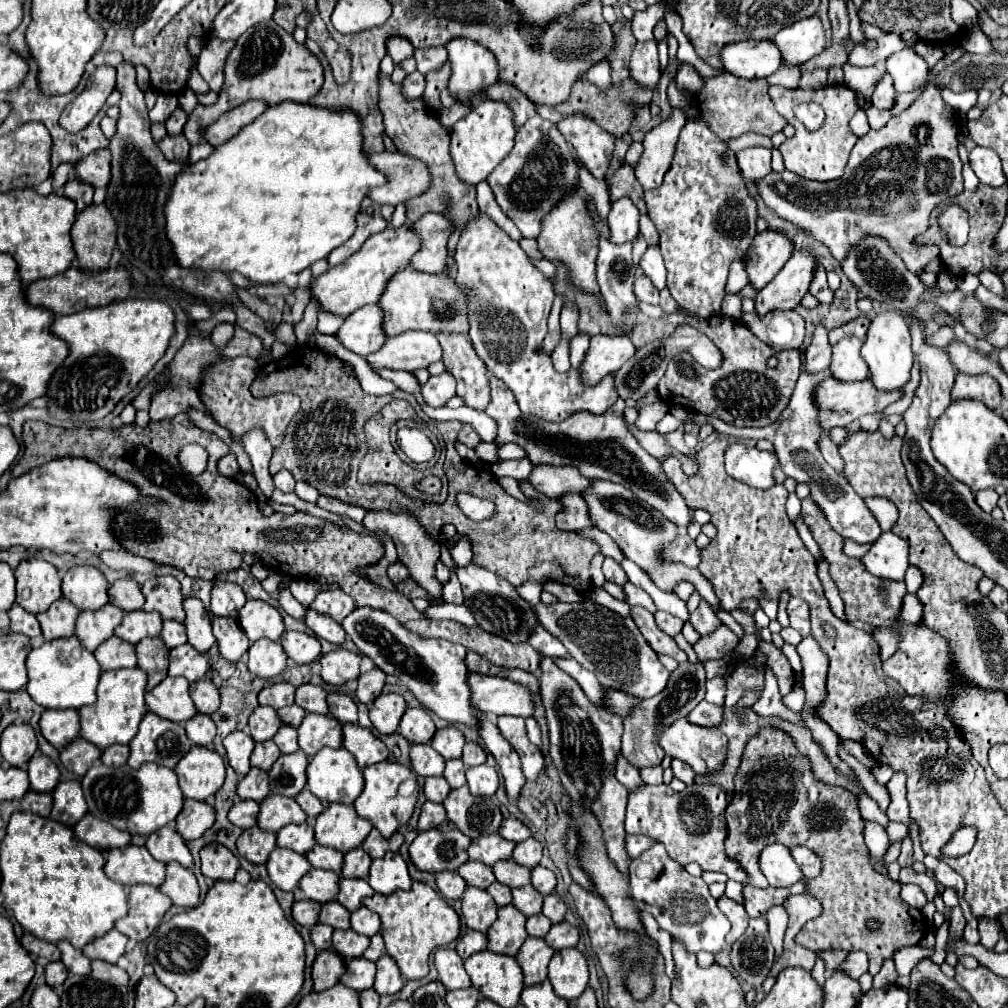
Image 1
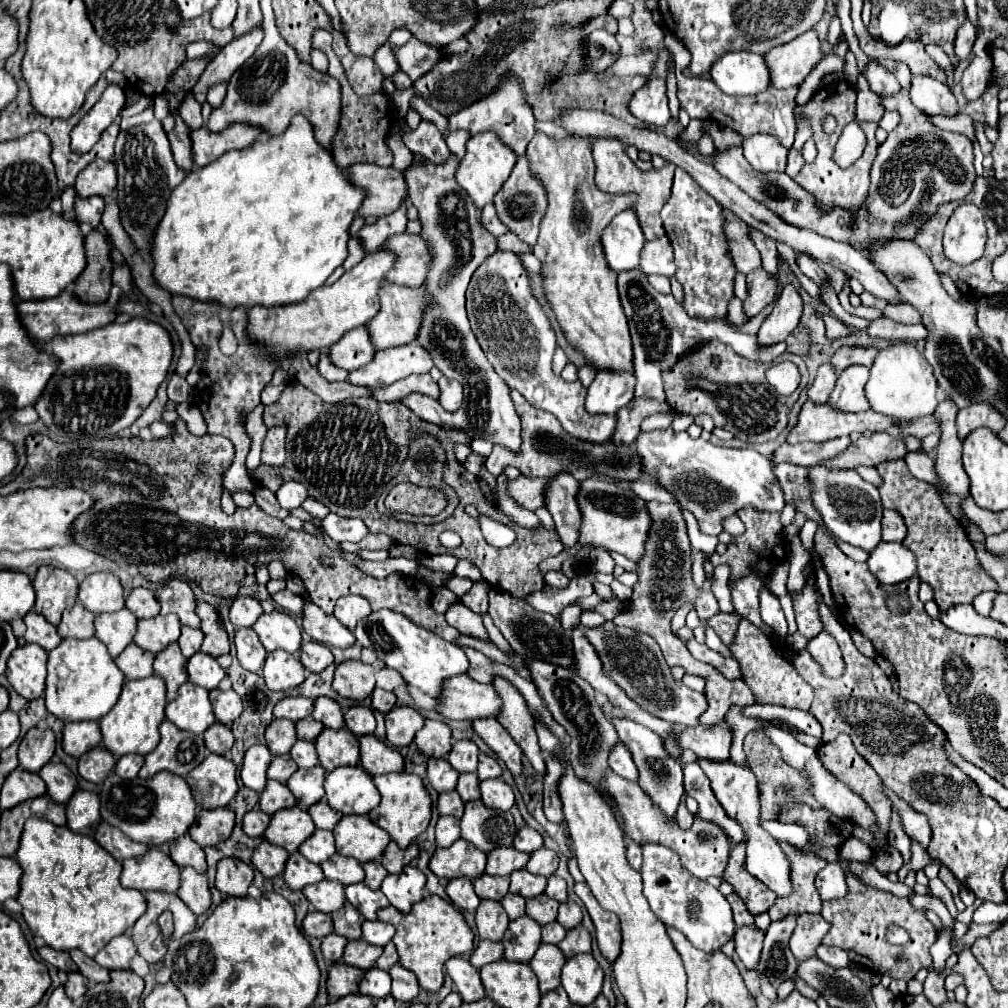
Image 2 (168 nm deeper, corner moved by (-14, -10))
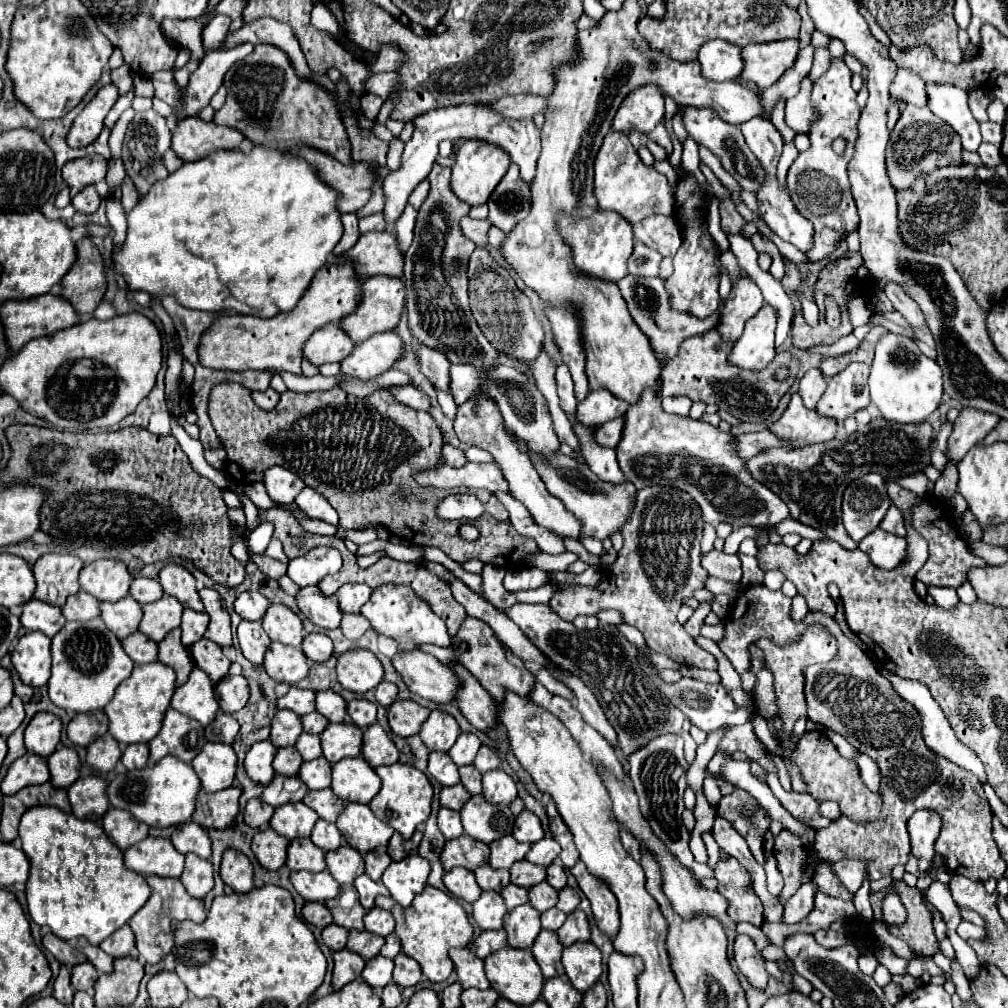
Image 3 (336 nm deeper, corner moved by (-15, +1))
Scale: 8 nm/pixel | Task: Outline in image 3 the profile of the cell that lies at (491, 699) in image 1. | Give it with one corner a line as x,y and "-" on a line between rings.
409,650
397,652
391,662
413,694
439,704
453,702
459,682
455,672
447,664
441,664
435,656
421,650

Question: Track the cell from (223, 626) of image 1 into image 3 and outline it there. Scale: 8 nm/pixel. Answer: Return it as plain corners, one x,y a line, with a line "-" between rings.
243,620
237,628
237,636
239,636
239,646
241,646
243,656
257,666
263,664
263,656
269,648
271,640
265,634
265,630
261,628
261,622

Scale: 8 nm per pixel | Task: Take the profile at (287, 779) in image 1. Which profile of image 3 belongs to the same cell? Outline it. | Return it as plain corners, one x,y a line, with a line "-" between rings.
321,756
311,762
303,762
299,778
309,786
309,790
323,790
331,786
331,764

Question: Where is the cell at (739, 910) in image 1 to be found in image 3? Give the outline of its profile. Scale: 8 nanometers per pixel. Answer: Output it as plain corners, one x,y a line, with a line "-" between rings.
737,934
735,944
733,944
733,958
735,958
739,972
747,978
747,982
755,990
765,990
765,986
769,982
769,972
765,970
765,966
763,966
765,960
757,952
757,948
749,936

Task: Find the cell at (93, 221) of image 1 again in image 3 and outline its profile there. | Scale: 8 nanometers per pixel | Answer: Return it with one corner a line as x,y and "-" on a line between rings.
81,238
75,248
77,262
61,280
61,296
83,316
91,314
105,294
105,268
97,246
89,238

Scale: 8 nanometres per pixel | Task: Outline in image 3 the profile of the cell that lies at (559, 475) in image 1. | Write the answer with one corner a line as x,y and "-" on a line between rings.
467,462
461,468
441,466
417,472
413,476
419,486
435,486
435,488
483,488
489,492
503,490
507,492
507,482
503,482
503,474
495,464
473,464

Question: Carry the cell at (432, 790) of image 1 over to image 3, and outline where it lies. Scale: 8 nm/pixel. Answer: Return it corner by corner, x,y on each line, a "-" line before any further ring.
461,784
441,790
441,806
449,808
449,810
461,810
469,798
471,798
471,794

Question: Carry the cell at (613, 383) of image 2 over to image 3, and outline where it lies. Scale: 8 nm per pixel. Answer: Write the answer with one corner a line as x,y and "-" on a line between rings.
605,390
589,392
589,398
577,404
575,420
585,428
599,428
609,420
615,420
627,412
627,404

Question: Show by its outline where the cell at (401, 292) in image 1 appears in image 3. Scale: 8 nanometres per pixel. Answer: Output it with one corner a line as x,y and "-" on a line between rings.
369,276
367,280
363,280
363,296
359,306
355,308
355,312
347,314
345,318
339,320
339,328
355,342
363,342
367,340
371,334
377,332
387,332
391,328
395,328
395,324
399,322
401,310
403,310
403,302
405,302
405,286
399,278
391,278
391,276

